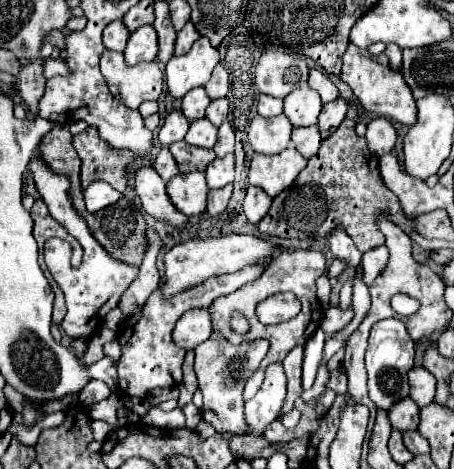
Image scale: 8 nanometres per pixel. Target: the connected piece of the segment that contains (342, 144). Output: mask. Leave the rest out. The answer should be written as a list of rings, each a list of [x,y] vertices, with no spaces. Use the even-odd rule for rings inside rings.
[[[344,119],[340,127],[322,141],[318,153],[308,159],[308,165],[300,171],[294,185],[272,199],[272,207],[258,223],[260,233],[276,237],[326,237],[342,223],[348,235],[352,235],[356,247],[366,253],[382,245],[382,233],[378,231],[378,217],[388,213],[404,233],[412,233],[412,225],[406,219],[398,197],[384,185],[378,171],[378,157],[366,147],[366,139],[354,133],[354,121]]]

